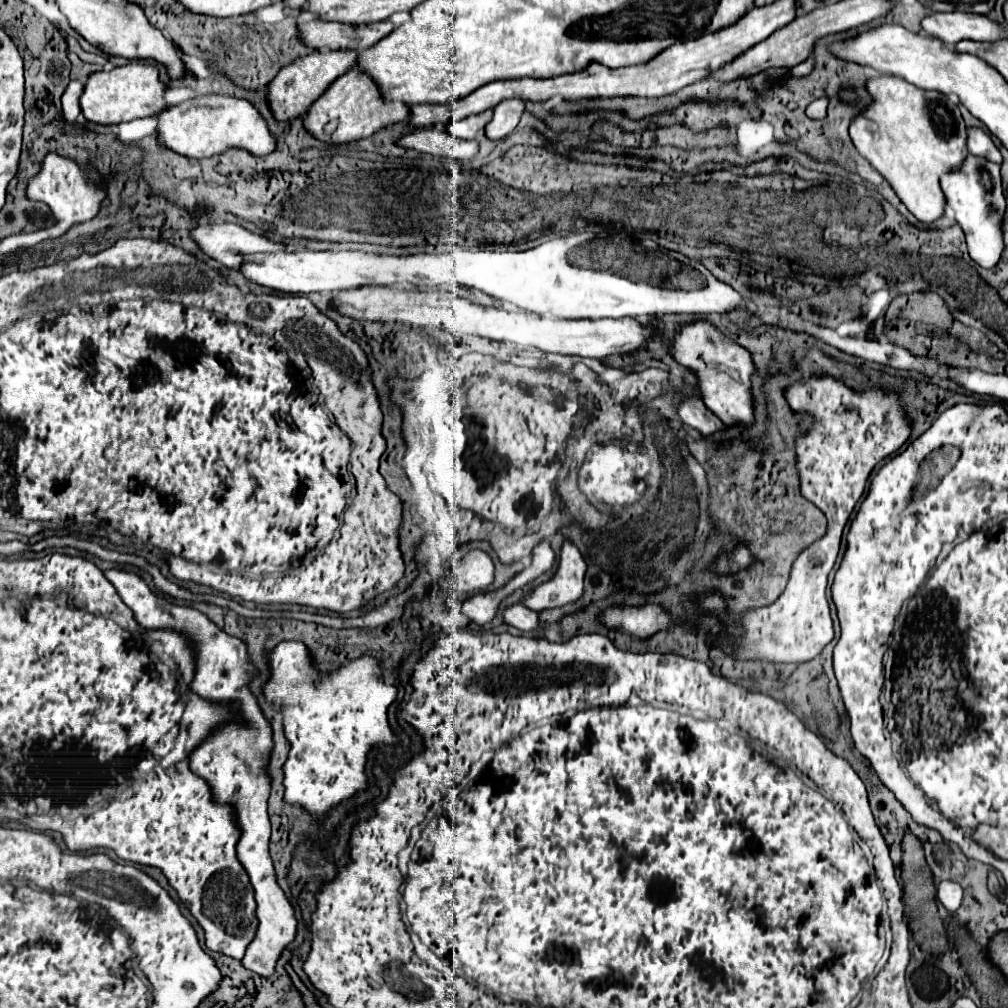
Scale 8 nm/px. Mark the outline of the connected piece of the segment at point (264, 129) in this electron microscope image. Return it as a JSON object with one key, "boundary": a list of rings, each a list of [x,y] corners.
{"boundary":[[[206,95],[196,101],[186,101],[170,107],[158,115],[158,133],[160,141],[172,151],[188,157],[214,157],[230,149],[244,149],[252,155],[268,155],[276,149],[276,135],[268,129],[266,119],[248,99],[224,97],[224,95]]]}

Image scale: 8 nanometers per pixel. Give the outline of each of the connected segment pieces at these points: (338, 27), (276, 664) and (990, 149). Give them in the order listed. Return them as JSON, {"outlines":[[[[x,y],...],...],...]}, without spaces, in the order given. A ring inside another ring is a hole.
{"outlines":[[[[312,19],[308,23],[298,23],[300,41],[316,51],[330,49],[358,49],[366,51],[380,39],[390,35],[394,25],[390,21],[370,23],[370,25],[344,25],[336,21]]],[[[300,641],[280,643],[270,653],[270,669],[272,677],[264,687],[264,695],[280,707],[284,717],[284,731],[292,745],[290,755],[284,763],[286,801],[300,803],[316,819],[324,817],[332,805],[338,805],[342,799],[348,799],[354,793],[366,789],[364,765],[370,747],[376,743],[396,743],[396,737],[390,731],[386,719],[386,711],[390,703],[396,699],[396,687],[384,683],[380,663],[372,657],[362,657],[360,661],[352,661],[352,665],[336,669],[332,677],[320,677],[320,673],[316,673],[316,669],[312,669],[308,661],[308,649],[304,649]]],[[[968,127],[966,147],[968,147],[968,151],[970,151],[972,155],[976,155],[976,157],[988,157],[988,161],[1002,163],[1002,157],[1000,157],[998,147],[992,143],[990,135],[984,133],[980,127]]]]}

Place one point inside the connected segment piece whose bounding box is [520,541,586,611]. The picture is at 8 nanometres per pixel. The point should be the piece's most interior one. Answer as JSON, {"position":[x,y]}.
{"position":[567,585]}

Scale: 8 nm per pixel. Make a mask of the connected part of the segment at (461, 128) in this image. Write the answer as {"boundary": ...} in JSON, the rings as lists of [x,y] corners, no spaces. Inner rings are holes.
{"boundary":[[[486,109],[484,113],[476,113],[472,117],[466,117],[464,121],[454,121],[448,125],[448,131],[458,139],[478,139],[484,133],[486,123],[492,119],[492,109]]]}

